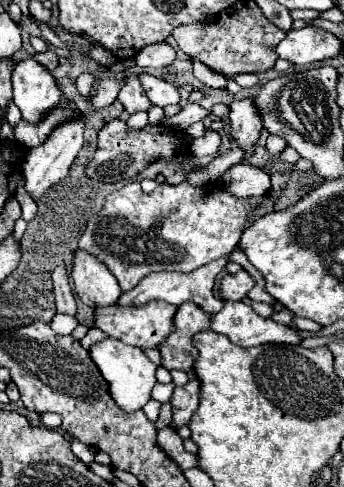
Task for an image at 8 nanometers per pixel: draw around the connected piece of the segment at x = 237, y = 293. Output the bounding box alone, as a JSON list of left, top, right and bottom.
[220,270,256,300]

